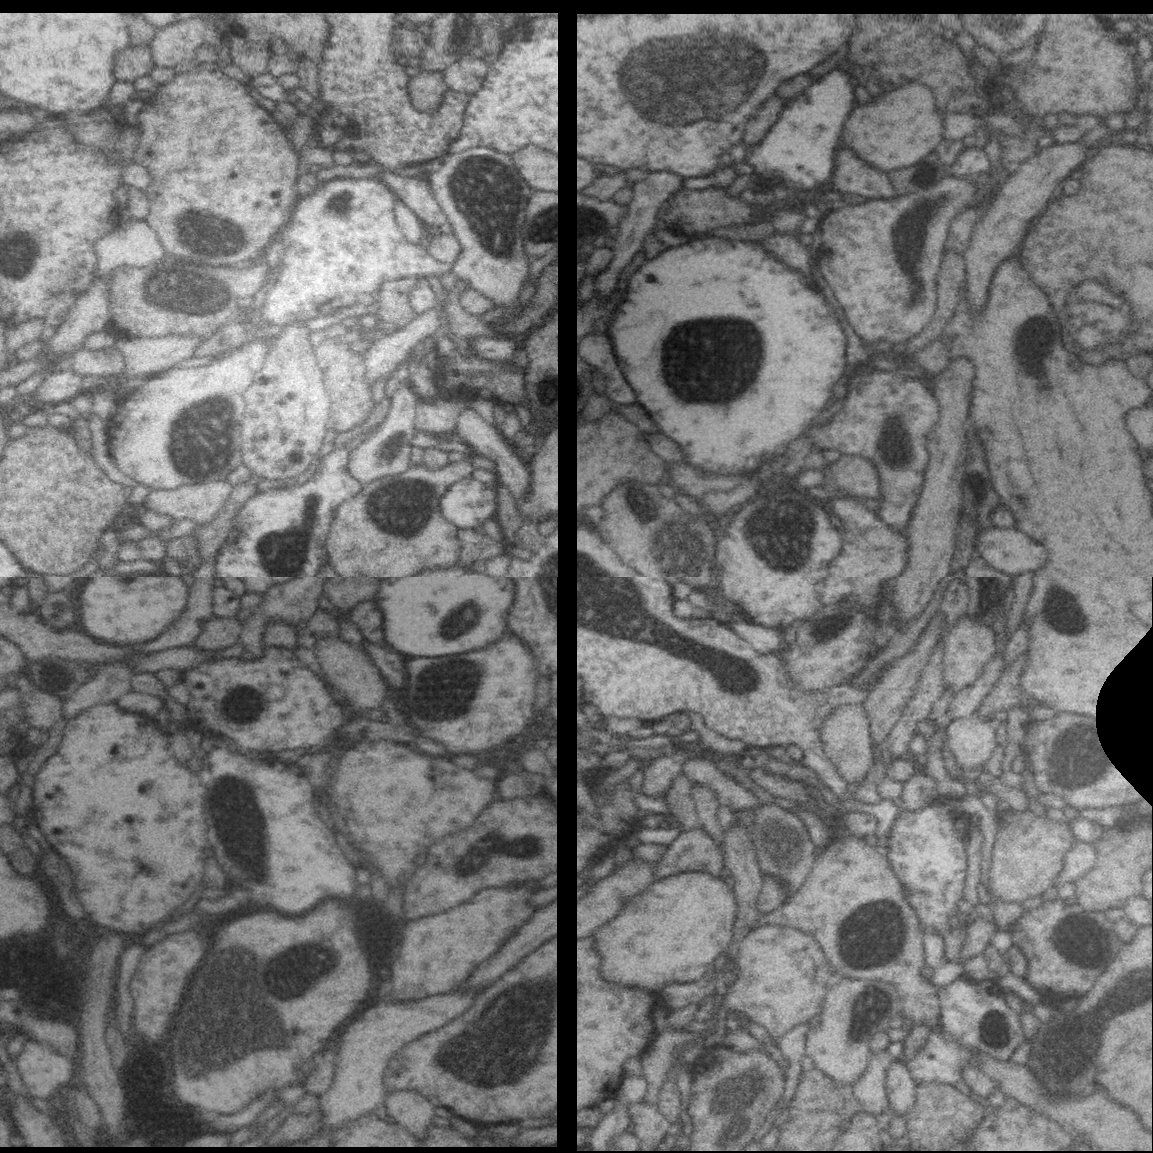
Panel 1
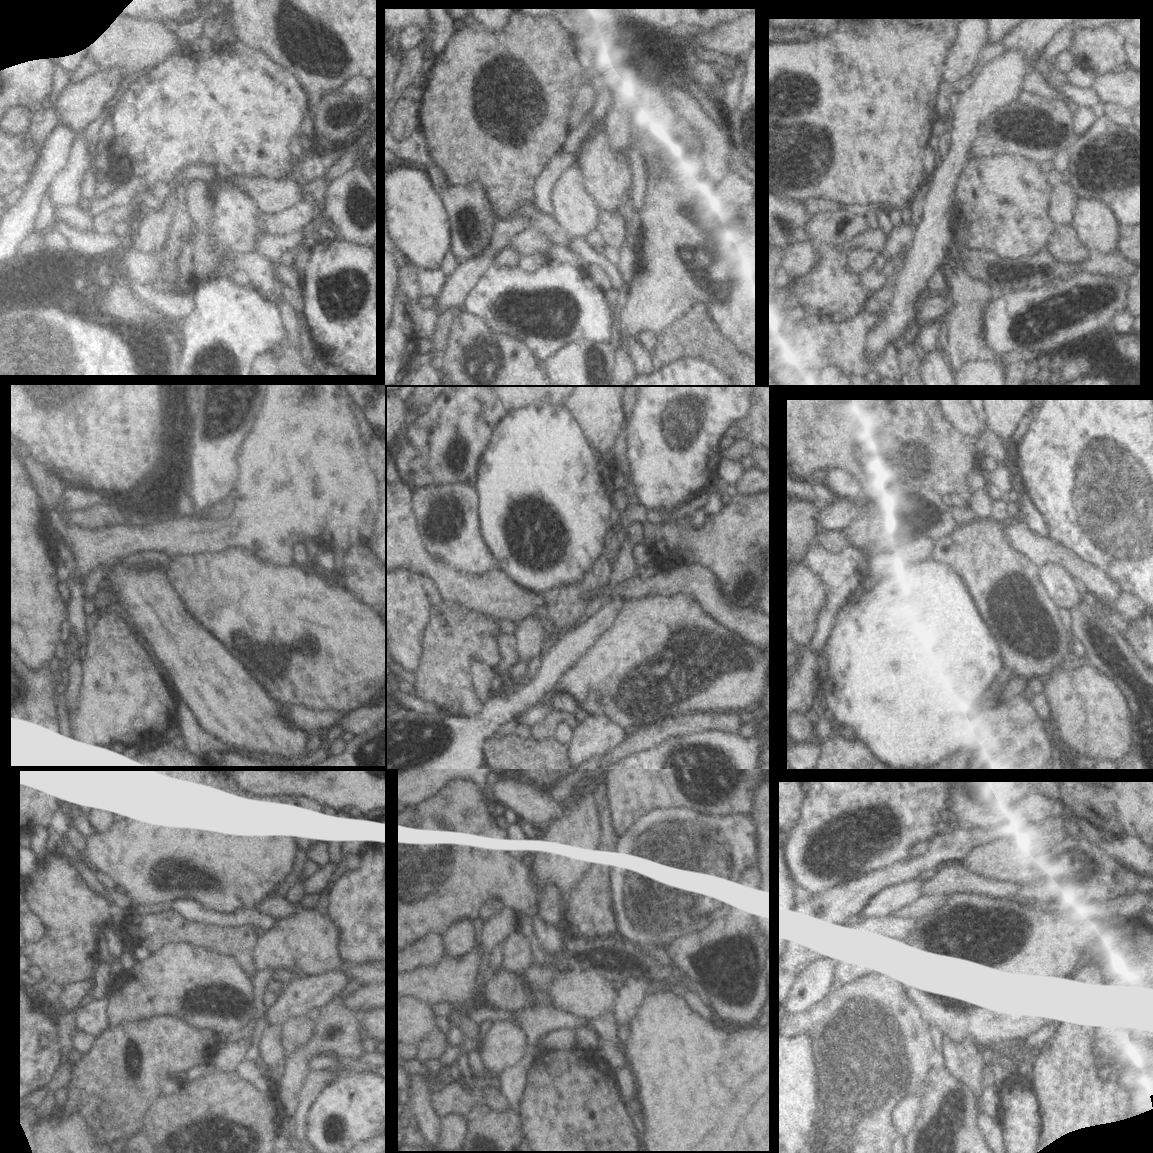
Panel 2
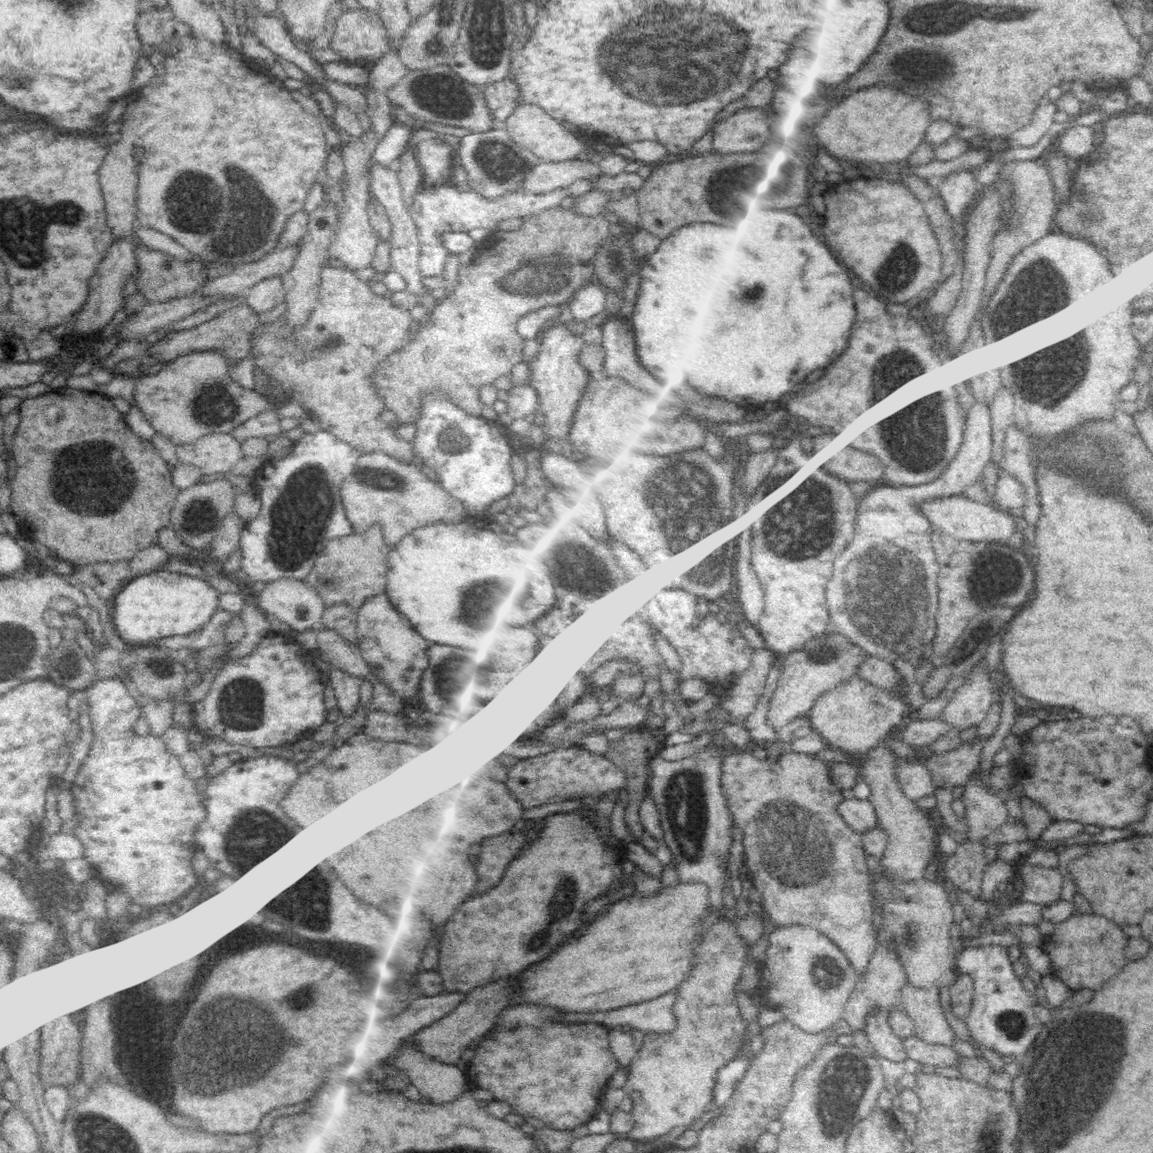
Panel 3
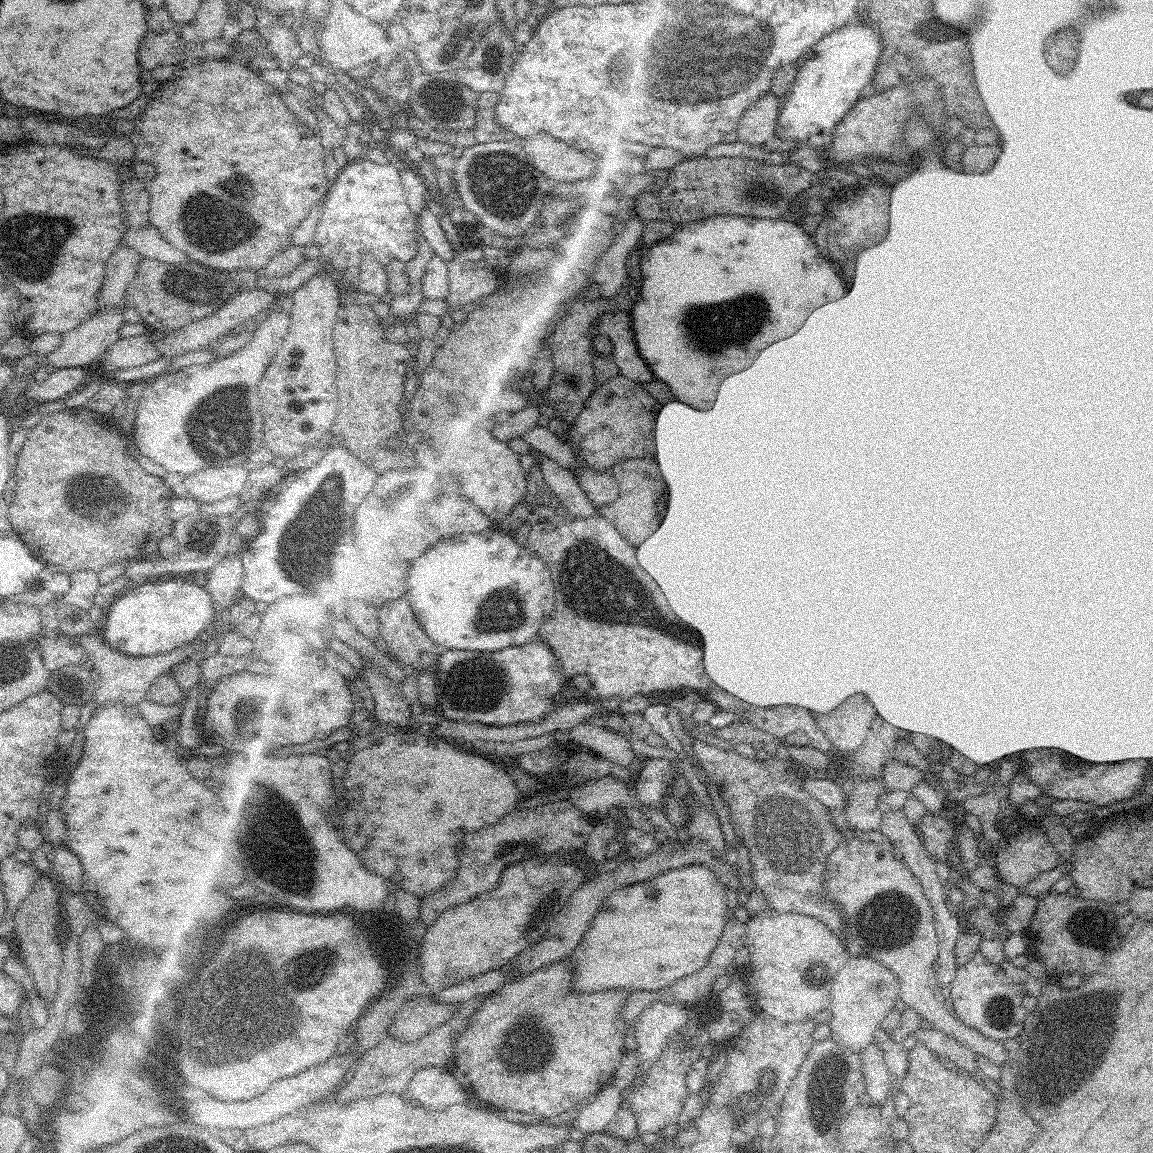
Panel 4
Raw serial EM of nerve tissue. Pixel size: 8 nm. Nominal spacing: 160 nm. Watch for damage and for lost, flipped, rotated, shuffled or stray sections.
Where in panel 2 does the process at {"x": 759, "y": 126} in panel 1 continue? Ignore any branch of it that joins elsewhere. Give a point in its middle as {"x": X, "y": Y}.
{"x": 1065, "y": 591}

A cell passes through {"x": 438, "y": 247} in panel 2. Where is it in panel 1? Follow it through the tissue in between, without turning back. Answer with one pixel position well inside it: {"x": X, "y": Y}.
{"x": 133, "y": 602}

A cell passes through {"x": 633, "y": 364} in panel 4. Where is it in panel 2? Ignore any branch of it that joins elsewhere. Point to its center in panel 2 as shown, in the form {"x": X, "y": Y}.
{"x": 843, "y": 572}

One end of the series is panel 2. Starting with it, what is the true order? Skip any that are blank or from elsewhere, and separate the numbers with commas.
2, 3, 4, 1

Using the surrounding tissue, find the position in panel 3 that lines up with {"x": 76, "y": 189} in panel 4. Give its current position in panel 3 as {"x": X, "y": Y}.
{"x": 67, "y": 175}

